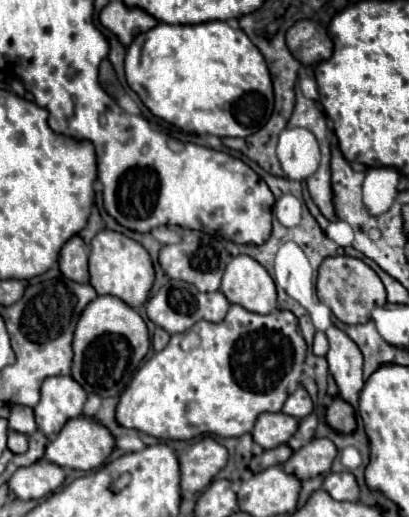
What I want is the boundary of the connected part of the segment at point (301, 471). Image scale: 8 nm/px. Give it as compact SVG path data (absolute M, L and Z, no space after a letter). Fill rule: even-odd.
M313 438L307 446L293 452L293 456L283 462L283 470L295 474L299 480L309 480L319 474L327 474L337 456L337 448L329 438Z

